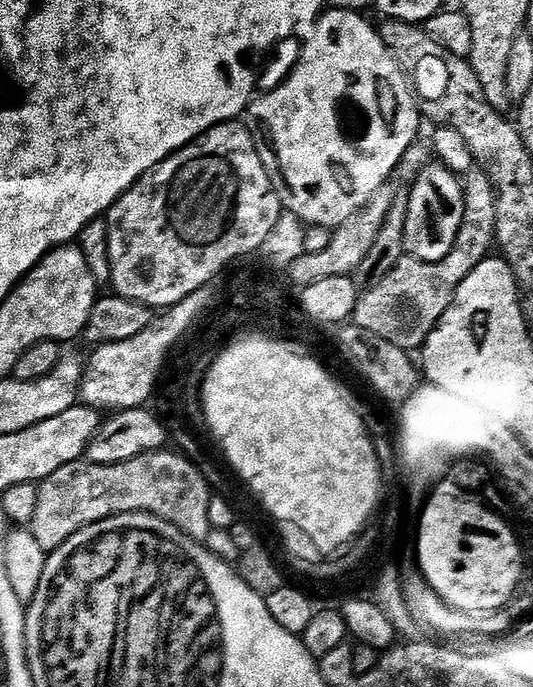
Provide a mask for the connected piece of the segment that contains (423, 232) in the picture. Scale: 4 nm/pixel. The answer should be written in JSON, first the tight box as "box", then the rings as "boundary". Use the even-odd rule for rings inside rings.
{"box":[403,162,464,262],"boundary":[[[432,162],[427,168],[420,169],[411,188],[408,213],[404,216],[403,251],[415,260],[438,262],[450,254],[458,238],[464,213],[464,185],[457,173],[451,172],[439,162]]]}

